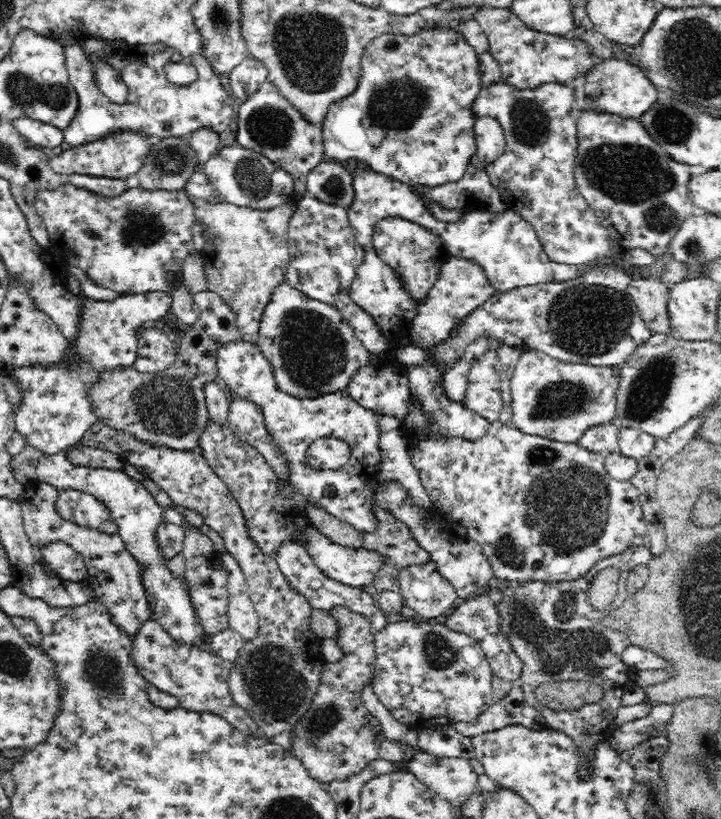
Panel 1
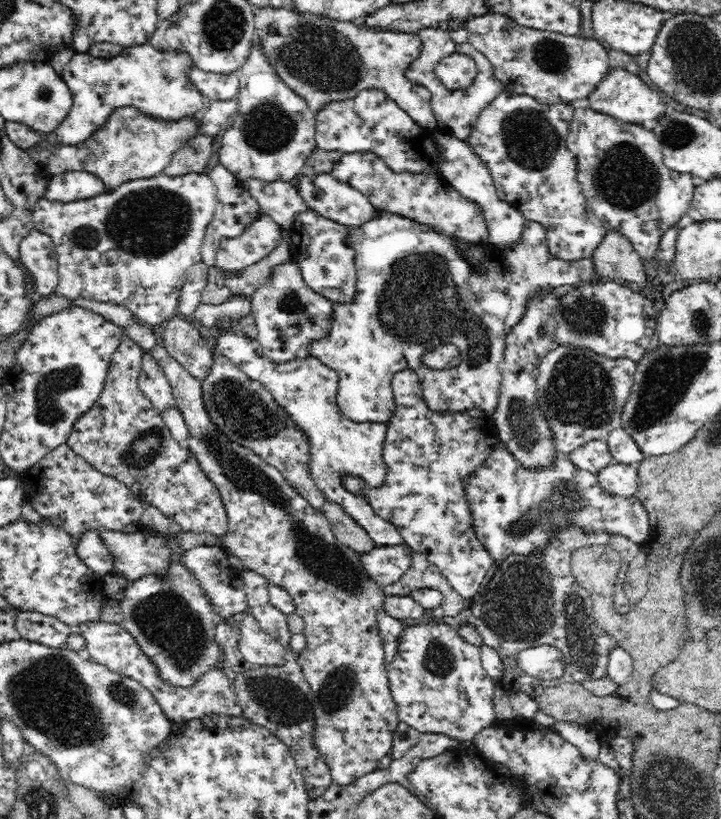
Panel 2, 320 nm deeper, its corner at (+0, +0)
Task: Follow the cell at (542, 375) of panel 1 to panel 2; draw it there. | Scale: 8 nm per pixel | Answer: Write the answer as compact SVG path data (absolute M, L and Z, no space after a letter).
M558 347L537 362L536 395L539 411L551 430L557 454L571 454L590 440L606 440L610 431L621 426L624 403L634 384L637 362L611 360L586 348Z

